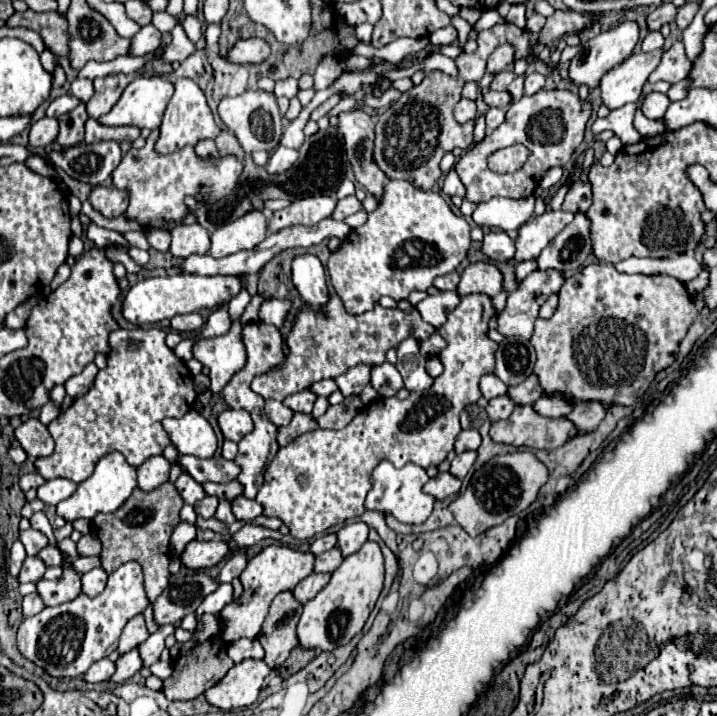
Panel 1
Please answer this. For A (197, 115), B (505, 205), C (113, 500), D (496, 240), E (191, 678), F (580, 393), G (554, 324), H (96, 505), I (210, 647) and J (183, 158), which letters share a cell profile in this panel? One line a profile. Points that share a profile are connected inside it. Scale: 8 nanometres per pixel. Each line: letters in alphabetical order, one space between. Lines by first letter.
A
B
C H
D
E I
F G
J

